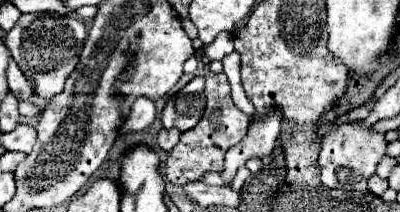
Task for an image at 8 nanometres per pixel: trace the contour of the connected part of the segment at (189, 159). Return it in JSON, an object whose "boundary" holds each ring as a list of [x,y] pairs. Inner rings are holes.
{"boundary":[[[225,73],[207,75],[205,95],[207,95],[207,107],[205,107],[203,119],[197,123],[197,127],[181,133],[179,143],[175,145],[173,151],[169,151],[169,157],[165,161],[167,179],[175,185],[197,181],[207,171],[221,171],[227,149],[237,145],[249,129],[249,117],[243,111],[239,111],[231,99],[231,85]]]}

